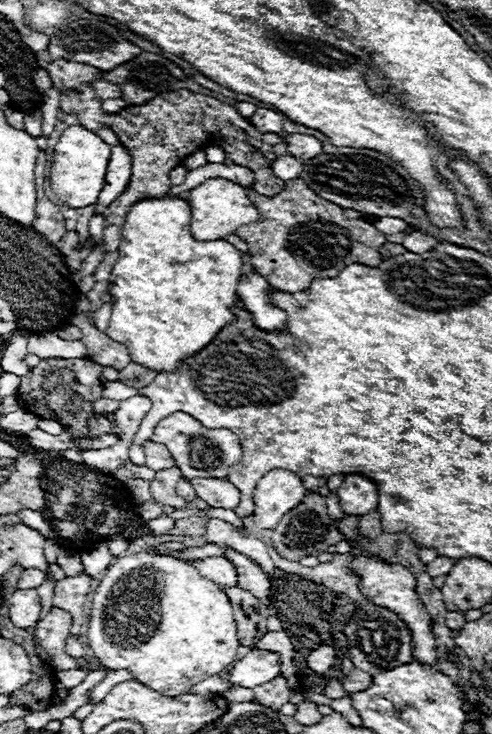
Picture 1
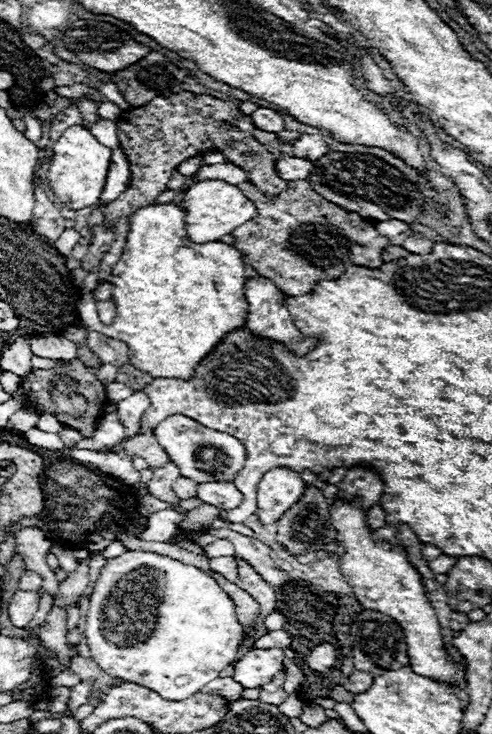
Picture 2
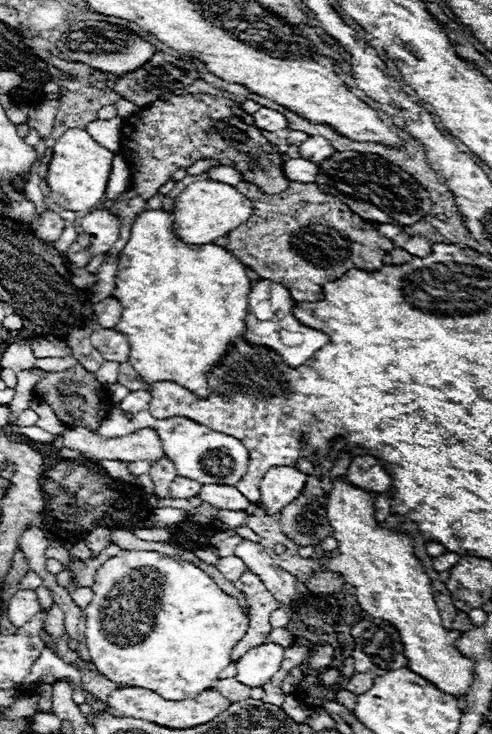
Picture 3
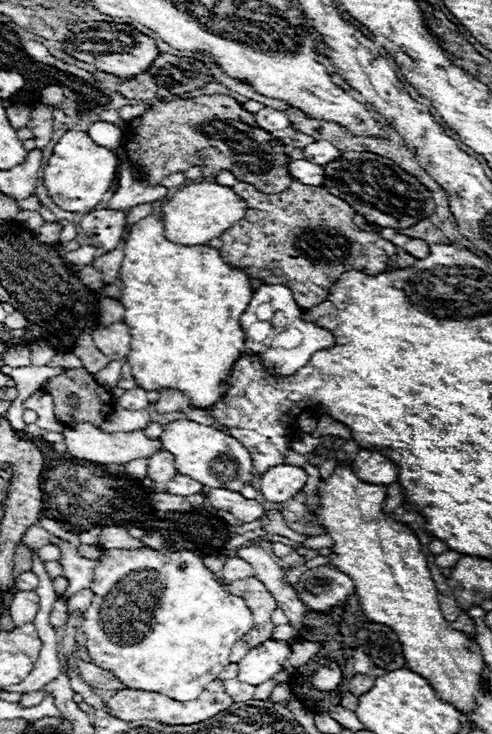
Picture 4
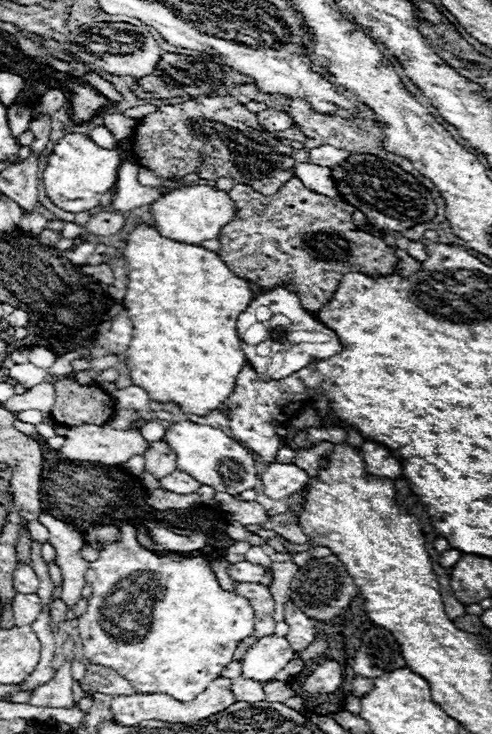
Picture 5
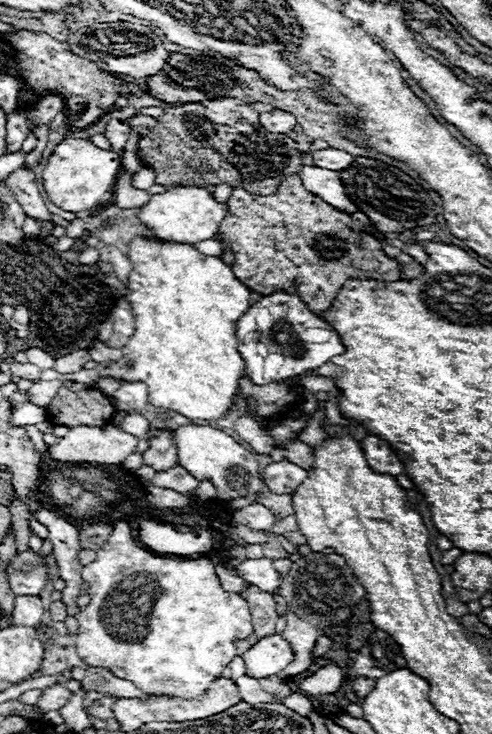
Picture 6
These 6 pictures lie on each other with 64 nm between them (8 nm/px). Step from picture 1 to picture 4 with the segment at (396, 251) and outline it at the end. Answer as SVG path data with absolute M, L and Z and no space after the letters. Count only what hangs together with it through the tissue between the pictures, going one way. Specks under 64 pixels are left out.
M406 252L394 254L394 256L390 258L390 266L392 266L392 268L410 268L410 266L414 266L414 264L416 264L416 258L410 256L410 254L406 254Z

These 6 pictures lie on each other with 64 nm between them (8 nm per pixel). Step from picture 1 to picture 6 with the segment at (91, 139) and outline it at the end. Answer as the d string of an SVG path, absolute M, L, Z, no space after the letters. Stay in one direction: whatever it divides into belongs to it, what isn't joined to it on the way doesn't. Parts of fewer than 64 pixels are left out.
M66 138L56 146L42 172L44 190L52 200L52 204L56 204L66 212L90 210L100 202L102 194L114 188L120 166L122 166L120 156L114 154L112 150L96 148L90 140Z

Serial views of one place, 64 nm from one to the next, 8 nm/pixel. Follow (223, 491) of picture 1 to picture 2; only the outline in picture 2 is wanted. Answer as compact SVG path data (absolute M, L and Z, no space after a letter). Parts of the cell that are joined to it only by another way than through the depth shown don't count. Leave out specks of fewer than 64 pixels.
M204 482L198 484L198 498L220 510L238 508L242 504L242 494L232 482Z

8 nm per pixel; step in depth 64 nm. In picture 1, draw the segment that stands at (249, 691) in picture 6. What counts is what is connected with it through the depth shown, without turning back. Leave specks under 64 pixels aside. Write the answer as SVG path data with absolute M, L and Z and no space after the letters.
M212 676L210 680L204 680L202 684L196 684L190 692L208 696L209 693L224 694L224 692L226 692L226 690L230 690L230 688L234 688L234 684L232 684L230 680L222 680L220 676Z

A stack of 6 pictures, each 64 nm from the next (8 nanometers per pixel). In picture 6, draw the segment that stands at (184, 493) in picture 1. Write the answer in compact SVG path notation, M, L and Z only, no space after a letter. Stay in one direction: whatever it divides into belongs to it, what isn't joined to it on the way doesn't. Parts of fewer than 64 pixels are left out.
M178 464L166 472L156 472L156 476L152 478L152 484L160 486L160 488L176 490L180 494L188 494L198 488L198 480Z

